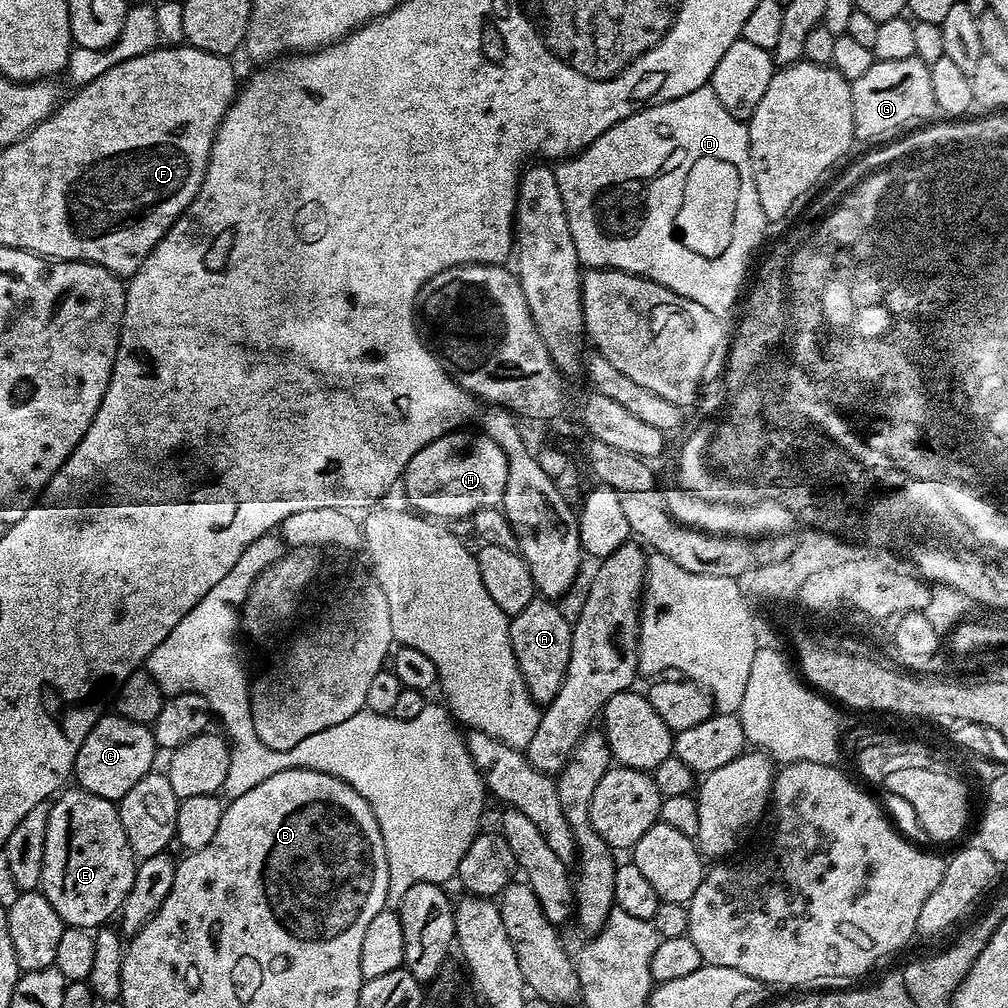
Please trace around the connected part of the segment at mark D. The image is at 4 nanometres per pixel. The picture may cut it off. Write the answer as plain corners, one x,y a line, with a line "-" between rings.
711,86
699,88
670,102
640,109
633,116
628,116
622,122
610,126
610,130
606,130
597,140
590,142
590,146
583,152
559,161
554,171
558,190
562,190
562,202
566,206
570,222
570,235
574,237
578,258
585,269
616,268
619,272
644,276
674,290
674,294
682,294
682,298
690,298
690,302
698,302
698,306
706,306
710,314
721,318
727,317
727,312
735,306
736,299
740,296
740,287
743,286
744,275
748,272
748,259
751,258
752,251
763,242
764,231
770,228
770,221
764,217
762,202
758,202
758,190
754,186
748,125
728,113
726,106
718,102
718,94
714,94

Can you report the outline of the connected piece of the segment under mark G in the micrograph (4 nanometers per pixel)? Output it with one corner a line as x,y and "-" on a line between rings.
916,56
898,58
898,62
876,60
862,78
851,81
851,86
854,134
864,146
879,146
904,138
913,130
925,127
938,112
934,85
930,83
930,67

